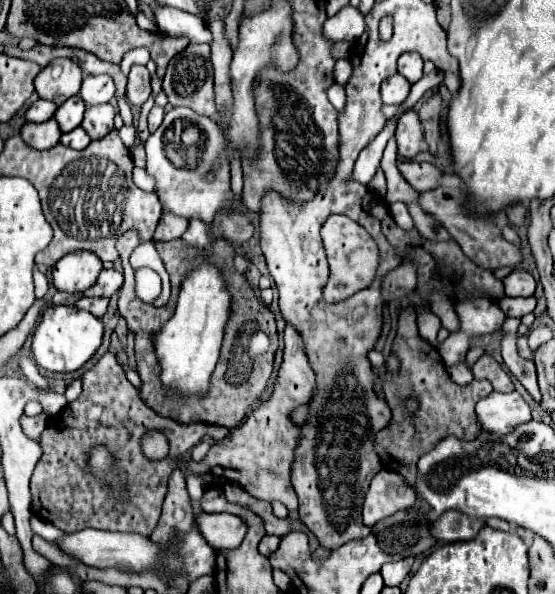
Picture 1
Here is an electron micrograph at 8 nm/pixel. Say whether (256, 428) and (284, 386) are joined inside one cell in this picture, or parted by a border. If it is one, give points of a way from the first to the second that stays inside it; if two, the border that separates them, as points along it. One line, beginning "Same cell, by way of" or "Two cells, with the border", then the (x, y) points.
Same cell, by way of (257, 429), (262, 418)

